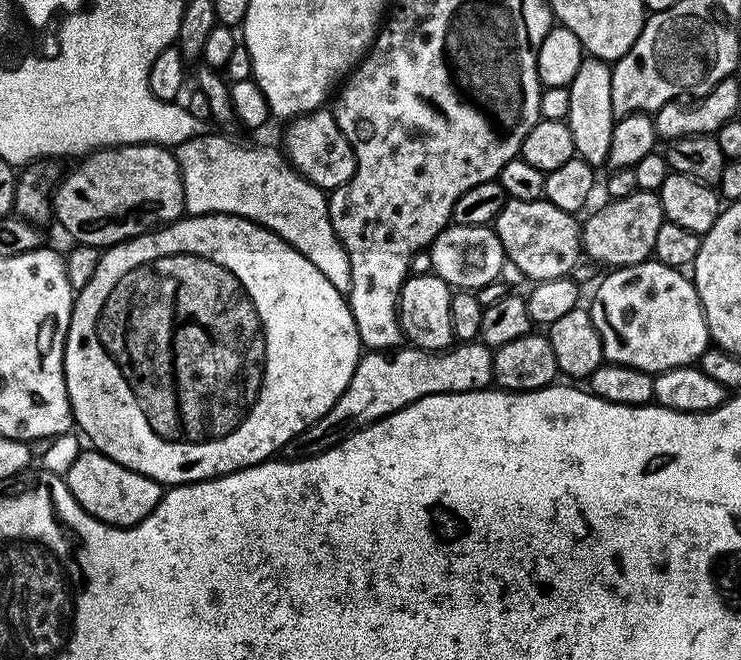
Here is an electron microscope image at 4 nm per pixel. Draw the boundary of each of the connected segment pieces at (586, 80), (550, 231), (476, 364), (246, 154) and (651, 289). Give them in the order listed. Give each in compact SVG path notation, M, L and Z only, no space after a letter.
M586 58L582 66L578 66L578 74L574 74L568 85L570 94L570 114L566 121L570 134L574 134L576 156L584 160L592 169L607 165L610 154L610 134L614 130L617 117L612 112L610 102L610 82L612 69L603 60Z
M543 198L534 202L508 200L503 210L497 214L494 227L504 247L506 259L518 265L518 270L522 270L525 281L539 282L568 276L571 268L582 260L582 224L579 219L577 221L576 219L573 213L558 210L558 206Z
M460 342L442 352L401 346L382 352L365 351L338 402L312 423L308 431L295 436L284 449L285 460L317 456L345 440L352 432L362 430L414 402L434 394L478 392L493 383L493 349L479 342Z
M195 136L186 142L175 145L174 155L180 167L182 190L184 191L184 211L188 216L213 216L226 214L227 216L241 216L269 228L278 238L282 238L298 254L302 254L322 274L326 274L330 286L334 290L347 294L350 282L350 258L338 238L334 234L334 226L330 222L328 213L328 196L325 189L314 186L305 176L300 175L288 163L283 151L276 148L251 148L248 144L239 144L228 136Z
M649 258L640 264L613 268L607 274L590 303L607 363L655 374L699 361L710 346L708 327L696 285L681 269Z

